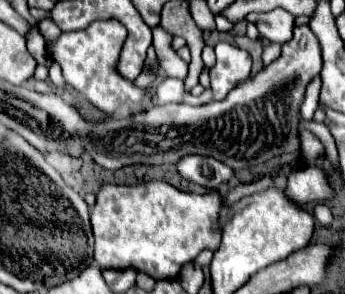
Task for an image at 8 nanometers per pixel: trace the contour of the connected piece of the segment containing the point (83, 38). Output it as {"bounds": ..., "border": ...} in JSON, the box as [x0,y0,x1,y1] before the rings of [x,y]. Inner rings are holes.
{"bounds":[48,21,144,117],"border":[[[94,21],[88,29],[62,33],[56,43],[48,45],[52,59],[62,65],[62,73],[66,83],[70,83],[78,93],[82,93],[92,105],[102,109],[110,117],[126,117],[138,105],[144,103],[144,89],[138,89],[132,81],[126,81],[116,73],[116,63],[120,57],[120,49],[126,37],[124,25],[118,21]]]}

